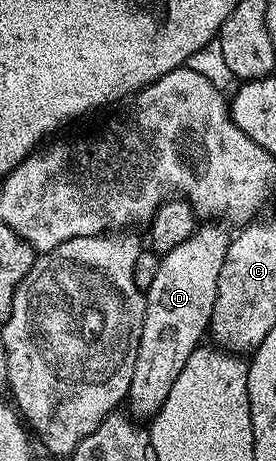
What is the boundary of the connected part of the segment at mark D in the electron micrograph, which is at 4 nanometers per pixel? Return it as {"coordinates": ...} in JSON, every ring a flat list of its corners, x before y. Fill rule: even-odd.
{"coordinates":[[207,222,203,229,194,231,187,240,181,242,180,245,177,245,175,249,171,250,168,253,165,253,161,256,159,260,159,269,157,274,153,277,150,277,149,283,151,285,147,288,147,305,143,308,143,321,138,321,137,324,137,339,133,344,133,359,131,362,131,367,129,369,130,382,127,390,126,403,129,405,131,403,130,415,135,418,143,418,139,416,147,416,146,418,154,417,155,413,162,408,163,403,166,400,169,400,169,390,173,390,173,382,177,382,177,374,181,374,181,370,185,370,185,362,189,362,189,358,196,350,197,345,200,343,199,338,204,336,205,331,209,326,209,313,212,310,213,302,216,298,217,290,217,278,221,274,221,266,225,262,225,254,227,253,227,246,229,243,229,236,226,236,219,228,214,228,214,223]]}

